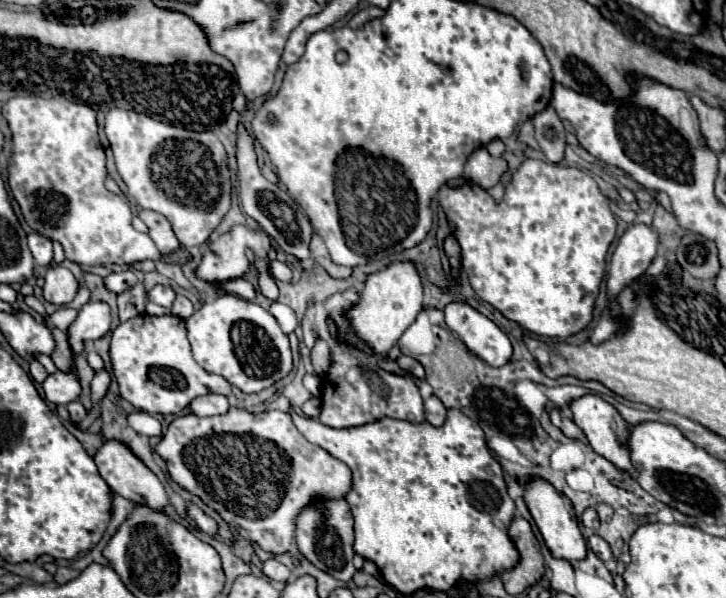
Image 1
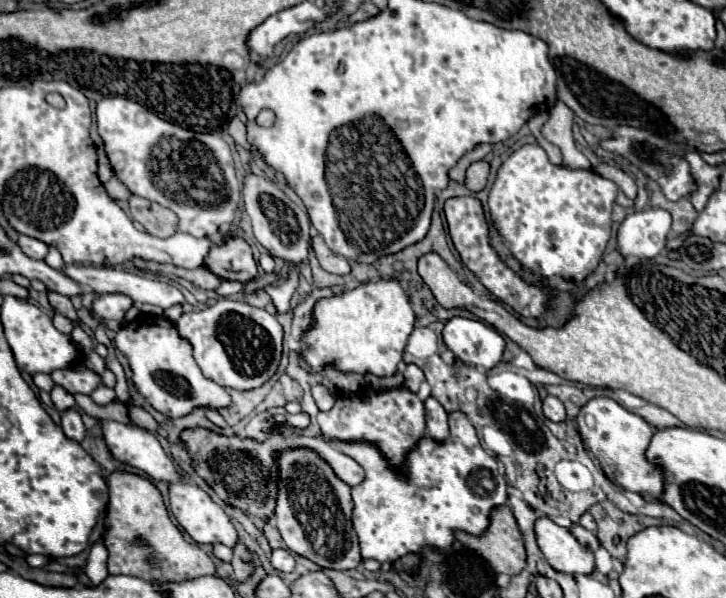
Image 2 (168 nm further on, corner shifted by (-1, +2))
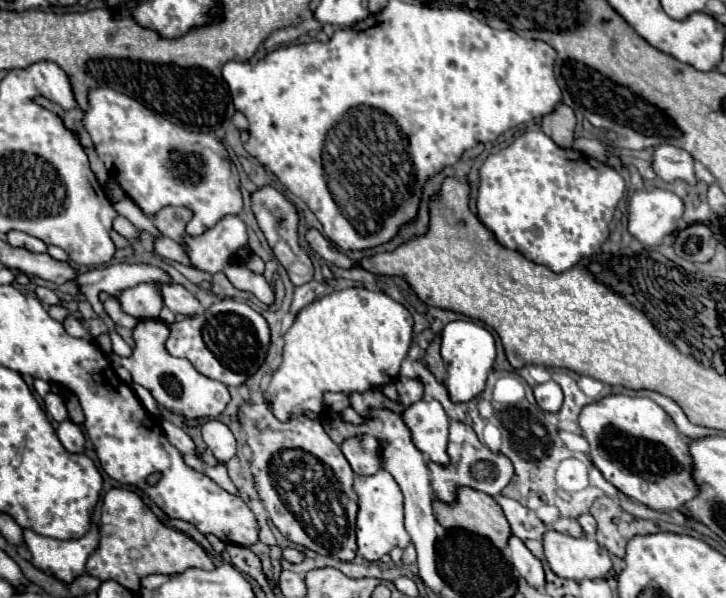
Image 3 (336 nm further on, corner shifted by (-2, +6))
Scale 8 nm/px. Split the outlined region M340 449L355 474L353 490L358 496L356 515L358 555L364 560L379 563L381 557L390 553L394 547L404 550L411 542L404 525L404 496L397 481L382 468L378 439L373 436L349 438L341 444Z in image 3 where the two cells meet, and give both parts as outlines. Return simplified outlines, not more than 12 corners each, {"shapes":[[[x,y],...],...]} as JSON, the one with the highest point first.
{"shapes":[[[373,436],[349,438],[340,449],[355,476],[382,469]],[[382,468],[355,476],[358,555],[379,563],[411,538]]]}

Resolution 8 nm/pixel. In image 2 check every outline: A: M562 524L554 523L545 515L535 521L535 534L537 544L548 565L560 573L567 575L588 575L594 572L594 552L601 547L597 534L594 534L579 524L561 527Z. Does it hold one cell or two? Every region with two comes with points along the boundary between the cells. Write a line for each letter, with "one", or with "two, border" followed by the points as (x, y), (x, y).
A: two, border (568, 526), (569, 532), (581, 544), (587, 546), (593, 552)

